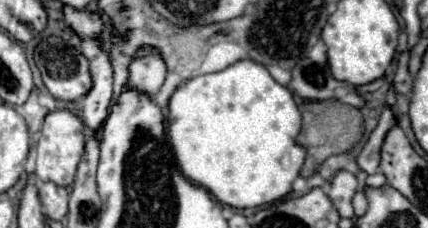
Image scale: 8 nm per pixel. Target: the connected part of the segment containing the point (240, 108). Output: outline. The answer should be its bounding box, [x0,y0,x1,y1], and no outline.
[167,59,307,209]

